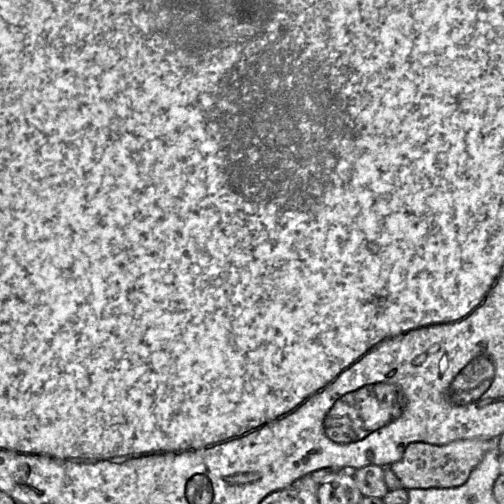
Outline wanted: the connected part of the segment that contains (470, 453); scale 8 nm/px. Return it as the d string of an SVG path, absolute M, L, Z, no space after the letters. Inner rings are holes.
M462 439L445 445L425 442L410 443L403 457L388 466L406 490L413 488L452 488L463 485L486 452L496 449L497 439Z

